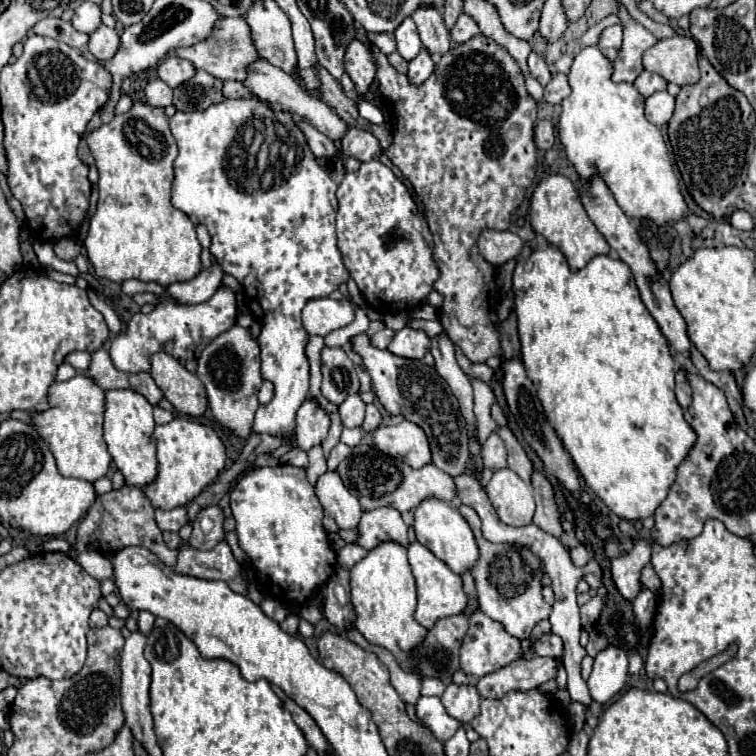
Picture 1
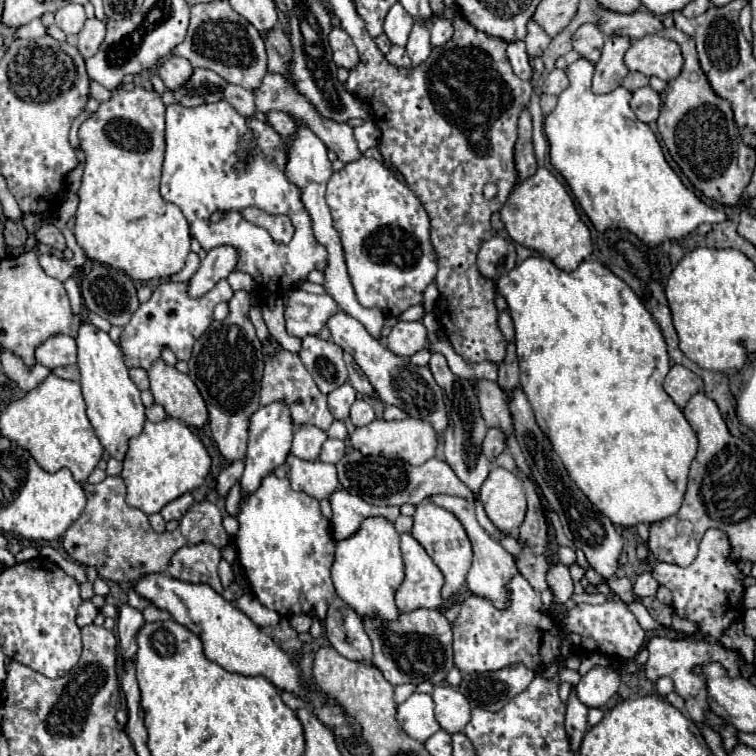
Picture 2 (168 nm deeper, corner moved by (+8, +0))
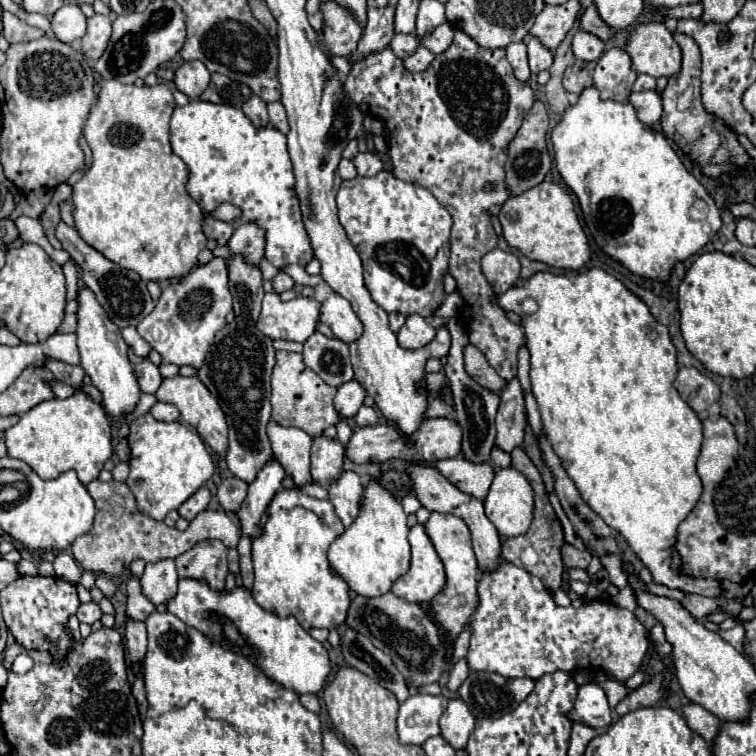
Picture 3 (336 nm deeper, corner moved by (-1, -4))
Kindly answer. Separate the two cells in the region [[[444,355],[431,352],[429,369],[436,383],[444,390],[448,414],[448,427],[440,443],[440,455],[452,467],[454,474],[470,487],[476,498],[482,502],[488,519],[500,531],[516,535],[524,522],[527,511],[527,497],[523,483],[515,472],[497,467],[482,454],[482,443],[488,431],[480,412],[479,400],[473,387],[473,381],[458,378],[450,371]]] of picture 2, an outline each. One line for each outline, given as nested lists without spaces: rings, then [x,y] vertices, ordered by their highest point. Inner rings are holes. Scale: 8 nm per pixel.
[[[431,352],[429,369],[436,383],[444,390],[448,414],[448,427],[444,432],[443,442],[440,443],[440,455],[452,467],[454,474],[470,487],[476,498],[479,498],[480,486],[490,474],[493,462],[482,454],[482,443],[488,431],[486,422],[480,412],[479,400],[473,387],[473,381],[458,378],[450,371],[444,355]]]
[[[493,465],[480,486],[479,500],[497,529],[517,534],[526,516],[527,497],[515,472]]]

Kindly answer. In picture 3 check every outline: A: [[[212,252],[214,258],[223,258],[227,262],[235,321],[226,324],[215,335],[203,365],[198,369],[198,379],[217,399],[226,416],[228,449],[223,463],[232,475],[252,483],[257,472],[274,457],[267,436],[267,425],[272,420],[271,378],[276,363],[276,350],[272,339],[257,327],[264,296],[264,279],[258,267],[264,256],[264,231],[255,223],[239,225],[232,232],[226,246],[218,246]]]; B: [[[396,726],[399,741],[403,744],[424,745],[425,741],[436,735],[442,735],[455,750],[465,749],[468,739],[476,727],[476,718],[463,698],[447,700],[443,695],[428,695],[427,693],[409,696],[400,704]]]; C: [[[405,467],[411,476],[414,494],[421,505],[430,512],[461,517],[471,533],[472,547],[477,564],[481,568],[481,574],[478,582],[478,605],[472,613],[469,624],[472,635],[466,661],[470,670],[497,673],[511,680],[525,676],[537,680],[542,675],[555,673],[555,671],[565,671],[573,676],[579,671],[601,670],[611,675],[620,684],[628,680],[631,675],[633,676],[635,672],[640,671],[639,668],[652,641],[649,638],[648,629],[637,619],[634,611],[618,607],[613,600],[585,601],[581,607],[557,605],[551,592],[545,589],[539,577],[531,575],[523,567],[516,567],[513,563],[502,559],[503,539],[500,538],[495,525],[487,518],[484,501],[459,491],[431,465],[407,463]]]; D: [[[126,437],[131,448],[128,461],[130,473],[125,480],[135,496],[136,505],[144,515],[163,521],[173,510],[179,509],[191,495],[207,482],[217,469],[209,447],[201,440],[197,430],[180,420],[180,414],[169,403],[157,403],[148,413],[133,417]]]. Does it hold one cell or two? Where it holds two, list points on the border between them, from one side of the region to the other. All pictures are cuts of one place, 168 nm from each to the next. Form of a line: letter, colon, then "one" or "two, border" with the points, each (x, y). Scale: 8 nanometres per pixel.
A: two, border (226, 245), (231, 255), (239, 255), (245, 261), (258, 265)
B: two, border (448, 700), (444, 711), (438, 718), (440, 733)
C: two, border (503, 559), (496, 569), (481, 571)
D: two, border (148, 413), (161, 421), (179, 420)

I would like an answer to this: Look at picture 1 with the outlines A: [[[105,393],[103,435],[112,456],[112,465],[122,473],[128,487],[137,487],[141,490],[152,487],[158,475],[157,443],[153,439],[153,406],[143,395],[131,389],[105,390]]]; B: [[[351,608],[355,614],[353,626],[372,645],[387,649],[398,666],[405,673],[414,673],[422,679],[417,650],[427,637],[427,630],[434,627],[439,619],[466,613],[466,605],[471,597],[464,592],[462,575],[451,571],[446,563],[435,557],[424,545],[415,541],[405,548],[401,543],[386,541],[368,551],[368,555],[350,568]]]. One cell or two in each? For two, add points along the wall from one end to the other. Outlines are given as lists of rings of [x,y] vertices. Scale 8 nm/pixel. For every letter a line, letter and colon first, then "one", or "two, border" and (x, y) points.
A: one
B: two, border (407, 548), (406, 556), (416, 589), (416, 606), (413, 617), (426, 630)

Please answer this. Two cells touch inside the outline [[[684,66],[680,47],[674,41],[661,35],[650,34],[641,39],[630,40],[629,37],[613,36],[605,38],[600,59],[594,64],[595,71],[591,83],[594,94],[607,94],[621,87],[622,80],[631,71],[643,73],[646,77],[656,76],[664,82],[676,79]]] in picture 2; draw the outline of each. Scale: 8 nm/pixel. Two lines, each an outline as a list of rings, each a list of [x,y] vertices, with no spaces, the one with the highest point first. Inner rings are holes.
[[[650,34],[631,40],[624,55],[624,64],[629,72],[643,73],[646,77],[656,76],[664,82],[676,79],[684,66],[680,47],[661,35]]]
[[[613,36],[605,38],[600,59],[594,64],[595,71],[591,83],[594,94],[607,94],[621,87],[629,70],[624,64],[624,55],[629,49],[629,37]]]

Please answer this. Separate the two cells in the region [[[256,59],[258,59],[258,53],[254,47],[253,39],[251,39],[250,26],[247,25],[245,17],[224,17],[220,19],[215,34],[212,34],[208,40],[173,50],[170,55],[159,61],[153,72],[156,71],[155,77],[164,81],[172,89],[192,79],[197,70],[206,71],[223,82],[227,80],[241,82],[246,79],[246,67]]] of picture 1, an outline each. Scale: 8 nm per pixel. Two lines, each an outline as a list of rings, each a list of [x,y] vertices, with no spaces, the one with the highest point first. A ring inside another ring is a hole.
[[[245,17],[220,19],[217,31],[208,40],[175,49],[172,54],[190,61],[196,70],[206,71],[223,82],[227,80],[244,81],[247,76],[246,67],[258,59],[258,53],[254,47],[253,39],[251,39],[250,26],[247,25]]]
[[[170,53],[170,55],[165,56],[163,60],[159,61],[159,64],[153,69],[153,72],[155,71],[155,77],[164,81],[168,87],[175,89],[182,85],[182,83],[192,79],[197,70],[190,61]]]

